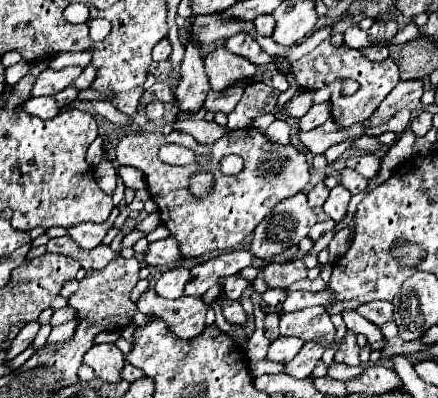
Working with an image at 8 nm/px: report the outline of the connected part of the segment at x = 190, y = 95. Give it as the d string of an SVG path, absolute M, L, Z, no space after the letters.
M187 44L185 58L181 62L181 82L175 90L179 114L195 114L197 110L201 110L207 92L209 80L203 68L201 46Z

